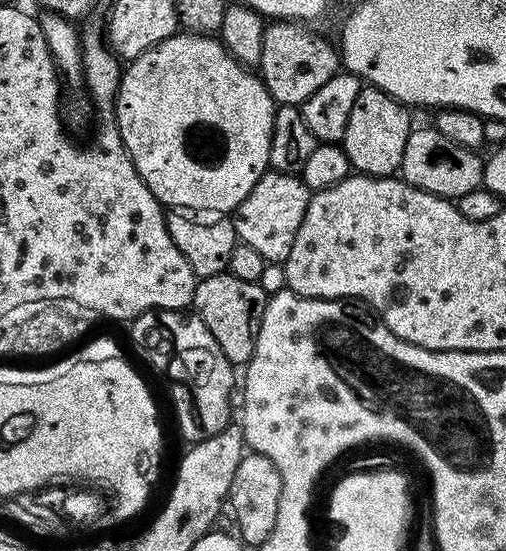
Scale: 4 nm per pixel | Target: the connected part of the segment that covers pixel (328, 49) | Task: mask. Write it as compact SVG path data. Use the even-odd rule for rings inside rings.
M274 21L267 24L263 35L263 51L258 73L270 95L279 106L301 106L324 83L337 75L340 69L340 56L337 48L320 37L306 43L307 33L303 26L295 22Z

